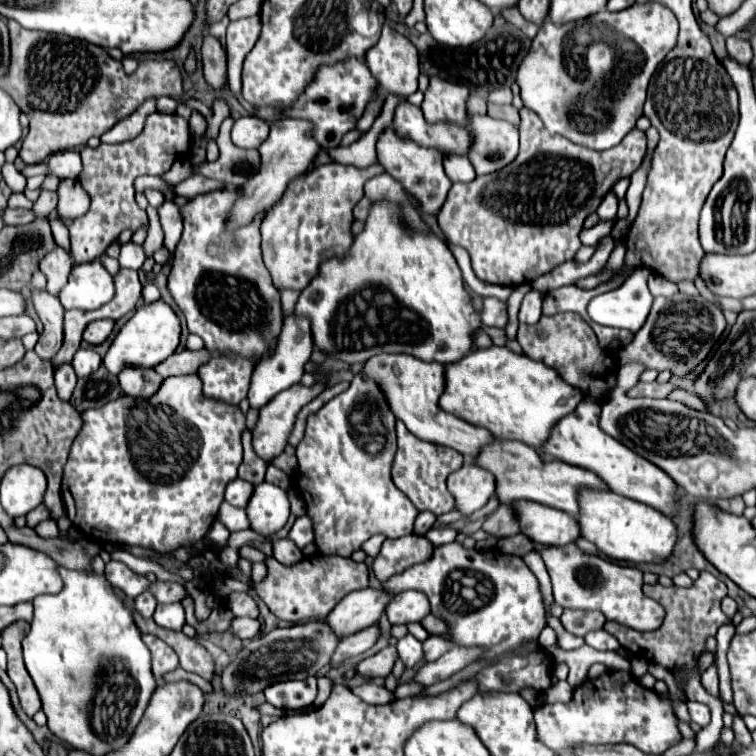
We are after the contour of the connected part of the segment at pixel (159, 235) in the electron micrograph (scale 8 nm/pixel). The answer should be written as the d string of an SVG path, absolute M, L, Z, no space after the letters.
M148 206L146 212L149 220L149 228L143 246L146 256L151 257L155 251L163 246L164 234L160 226L157 209Z

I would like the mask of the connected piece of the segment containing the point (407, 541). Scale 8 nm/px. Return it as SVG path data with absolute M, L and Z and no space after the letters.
M418 534L402 536L396 540L386 538L378 556L372 562L372 572L380 582L388 580L390 576L410 568L412 564L428 560L432 550L434 546L424 536Z

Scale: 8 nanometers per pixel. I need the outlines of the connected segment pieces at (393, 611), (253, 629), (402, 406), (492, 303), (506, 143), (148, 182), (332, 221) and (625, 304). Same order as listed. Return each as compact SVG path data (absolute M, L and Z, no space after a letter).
M418 590L400 592L386 606L386 616L390 624L420 622L428 612L430 612L428 598L424 592L418 592Z
M234 618L228 632L240 640L250 640L260 632L260 622L254 618Z
M390 354L390 356L372 356L364 364L366 376L378 378L386 392L386 398L390 398L390 408L398 420L404 420L406 428L418 436L420 440L442 444L448 448L458 450L464 456L478 456L480 450L492 442L496 442L496 436L488 432L482 426L474 426L450 412L444 412L438 404L442 392L444 392L444 364L440 362L424 362L414 356L402 356L402 354Z
M484 298L482 312L480 312L480 320L482 320L482 326L504 328L506 322L508 322L506 302L500 302L498 298Z
M472 114L468 126L472 134L468 160L478 176L498 172L518 156L518 128L510 122Z
M140 176L140 178L136 180L136 190L142 192L144 188L160 188L160 190L166 192L166 200L172 198L172 194L170 194L170 186L168 186L160 176Z
M332 162L290 182L282 200L266 214L260 226L262 254L274 286L280 290L304 290L306 284L318 274L318 266L322 260L326 260L326 256L342 254L342 248L350 244L352 236L352 208L364 196L364 184L382 172L386 170L378 162L368 168Z
M636 268L634 274L622 286L600 296L594 296L588 304L588 316L602 326L638 332L654 300L646 286L646 280L648 270Z

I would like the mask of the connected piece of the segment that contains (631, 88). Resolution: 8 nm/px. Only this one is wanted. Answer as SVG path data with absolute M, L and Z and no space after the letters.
M632 4L620 12L602 10L584 20L562 26L544 20L526 60L522 60L518 68L516 84L520 86L522 102L542 118L550 132L560 134L574 144L592 150L614 148L630 130L634 130L636 120L642 116L648 82L670 48L674 48L676 36L678 20L660 4Z

